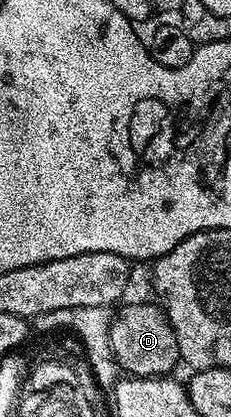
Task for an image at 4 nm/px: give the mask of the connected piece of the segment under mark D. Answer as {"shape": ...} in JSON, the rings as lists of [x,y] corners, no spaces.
{"shape":[[[135,302],[132,306],[127,306],[119,315],[112,317],[109,322],[110,330],[108,340],[110,342],[109,351],[120,371],[137,378],[162,378],[172,373],[171,369],[175,365],[180,365],[179,345],[177,336],[169,324],[167,314],[162,306],[151,302]]]}

